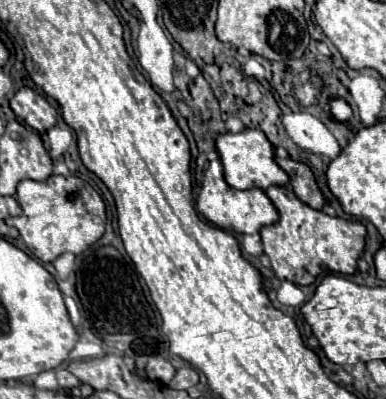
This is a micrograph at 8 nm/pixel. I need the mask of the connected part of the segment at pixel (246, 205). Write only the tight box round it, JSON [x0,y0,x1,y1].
[196,160,280,234]

